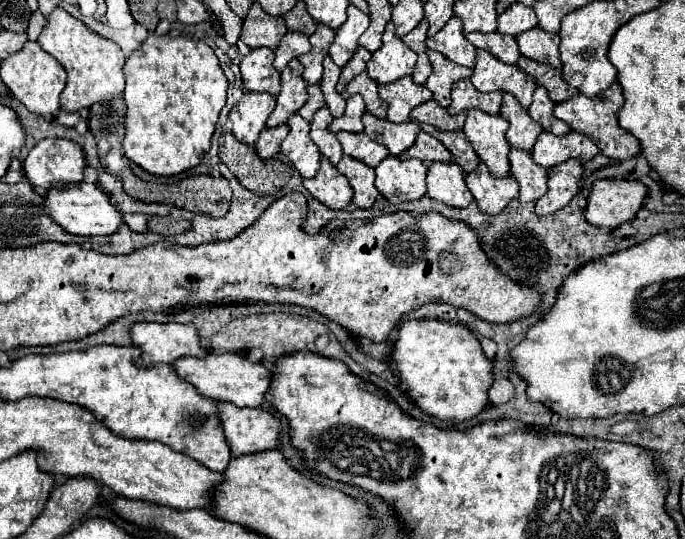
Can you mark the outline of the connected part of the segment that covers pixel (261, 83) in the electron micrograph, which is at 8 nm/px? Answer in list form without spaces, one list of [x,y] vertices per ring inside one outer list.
[[[259,47],[241,59],[241,75],[247,91],[279,95],[279,73],[273,69],[275,53],[267,47]]]

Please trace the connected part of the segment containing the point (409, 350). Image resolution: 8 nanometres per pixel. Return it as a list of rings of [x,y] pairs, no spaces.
[[[403,321],[399,327],[397,341],[393,343],[391,359],[399,371],[403,383],[407,383],[407,395],[411,401],[417,403],[421,411],[433,415],[443,421],[465,421],[473,419],[479,411],[483,411],[489,403],[487,391],[493,383],[493,365],[483,355],[479,339],[465,327],[447,321]]]

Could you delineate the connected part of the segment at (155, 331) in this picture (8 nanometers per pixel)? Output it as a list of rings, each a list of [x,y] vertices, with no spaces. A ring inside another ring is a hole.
[[[135,323],[129,329],[131,345],[141,349],[141,363],[171,363],[179,357],[205,357],[209,353],[207,347],[201,347],[197,329],[193,325],[181,323]]]

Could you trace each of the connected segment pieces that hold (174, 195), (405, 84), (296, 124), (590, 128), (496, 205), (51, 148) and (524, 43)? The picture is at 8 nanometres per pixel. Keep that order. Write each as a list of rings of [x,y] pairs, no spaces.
[[[127,167],[121,171],[121,181],[123,181],[125,193],[143,203],[169,203],[169,205],[187,209],[191,213],[201,213],[209,217],[223,217],[231,203],[231,187],[225,181],[225,177],[217,179],[211,175],[195,175],[195,177],[175,181],[175,183],[145,183],[139,177],[135,177]]]
[[[411,77],[379,85],[379,97],[387,103],[387,121],[393,123],[407,123],[411,109],[429,101],[431,95],[433,93],[425,85],[415,85]]]
[[[291,115],[289,121],[289,135],[281,143],[281,153],[289,157],[289,161],[297,167],[301,177],[315,177],[319,171],[319,149],[317,145],[309,139],[309,123],[299,115]]]
[[[613,83],[609,89],[601,91],[601,93],[595,95],[595,97],[575,95],[575,97],[571,97],[571,99],[555,105],[553,115],[555,115],[557,119],[565,121],[565,123],[571,127],[571,131],[583,133],[585,137],[593,139],[595,145],[601,149],[601,153],[603,153],[605,157],[615,159],[615,161],[627,161],[627,159],[635,157],[635,155],[641,151],[641,147],[639,147],[639,141],[637,141],[631,133],[623,131],[623,129],[619,127],[619,123],[617,123],[617,111],[621,109],[621,105],[623,105],[621,87],[619,87],[619,83]]]
[[[483,163],[465,177],[465,183],[473,193],[477,207],[487,215],[499,215],[507,203],[519,195],[519,183],[515,177],[507,175],[503,179],[495,179]]]
[[[41,139],[23,161],[23,173],[33,187],[63,187],[83,181],[83,147],[69,139]]]
[[[533,27],[533,29],[517,35],[517,45],[519,45],[521,55],[525,55],[533,61],[539,61],[539,63],[547,63],[555,69],[561,69],[557,33],[547,33],[539,27]]]

